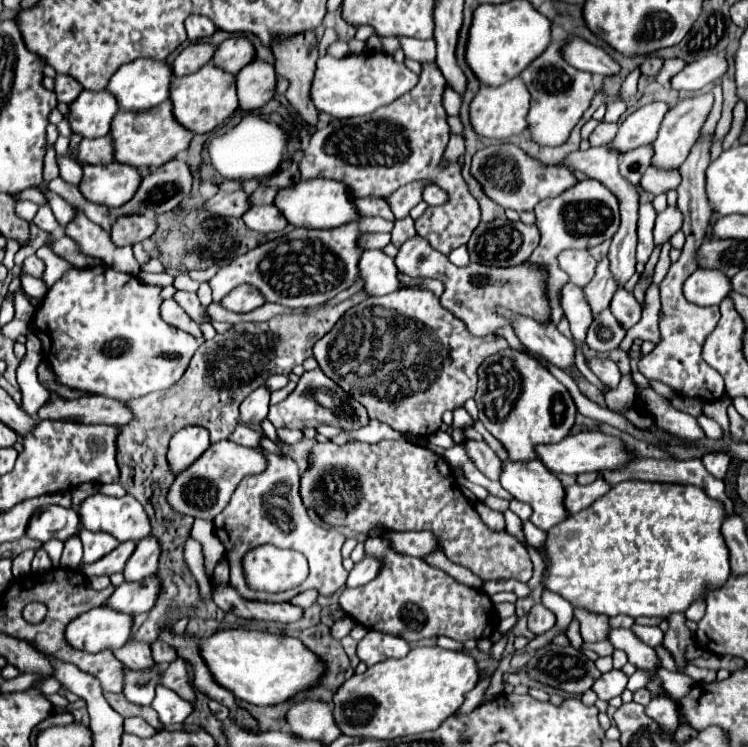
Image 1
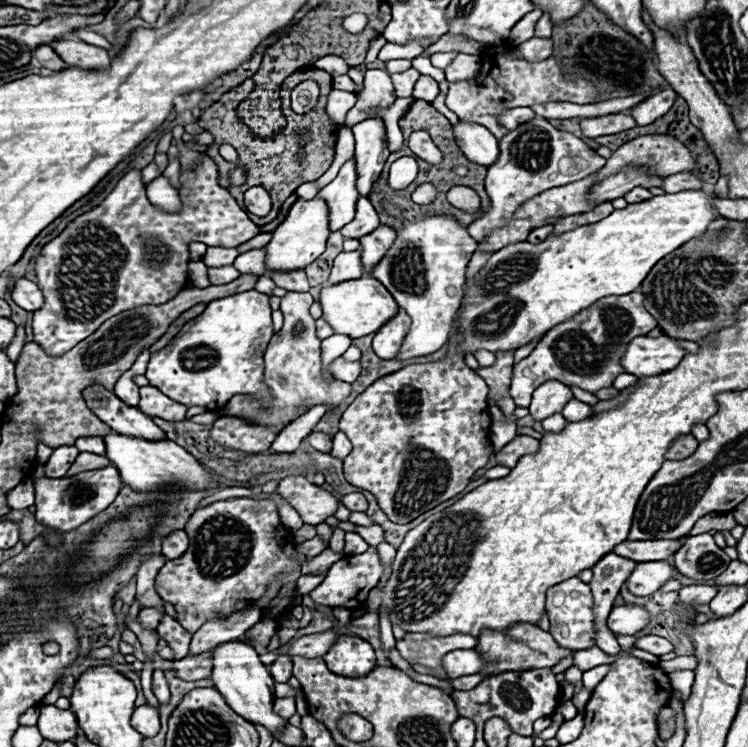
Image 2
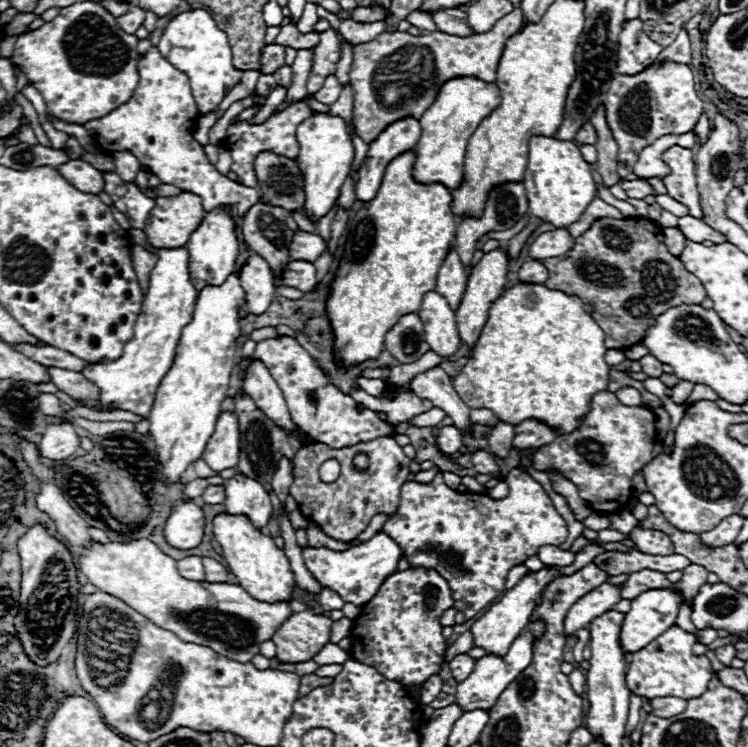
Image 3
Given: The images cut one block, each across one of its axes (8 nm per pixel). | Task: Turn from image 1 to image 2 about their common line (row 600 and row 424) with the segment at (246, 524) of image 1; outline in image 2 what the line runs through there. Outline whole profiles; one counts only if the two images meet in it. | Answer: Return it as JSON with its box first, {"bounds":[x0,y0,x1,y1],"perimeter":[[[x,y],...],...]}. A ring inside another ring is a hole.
{"bounds":[228,292,352,428],"perimeter":[[[288,292],[286,296],[280,298],[280,312],[284,314],[284,326],[282,330],[270,340],[268,350],[266,350],[266,372],[264,372],[264,382],[268,386],[268,392],[272,394],[272,404],[268,408],[260,406],[260,400],[254,400],[252,396],[238,394],[228,402],[228,416],[240,416],[248,422],[264,424],[264,426],[278,426],[284,428],[294,420],[296,404],[302,400],[312,400],[312,404],[322,404],[328,402],[328,410],[336,408],[344,398],[350,396],[352,386],[340,380],[334,380],[326,384],[320,374],[320,340],[316,338],[316,326],[314,320],[310,318],[308,308],[314,304],[314,298],[298,292]]]}

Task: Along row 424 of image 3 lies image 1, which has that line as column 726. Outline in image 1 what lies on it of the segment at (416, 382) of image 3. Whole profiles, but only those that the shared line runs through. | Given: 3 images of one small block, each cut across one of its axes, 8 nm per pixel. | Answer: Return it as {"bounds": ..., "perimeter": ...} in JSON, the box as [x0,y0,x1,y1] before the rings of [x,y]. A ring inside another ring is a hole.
{"bounds":[702,452,730,480],"perimeter":[[[712,452],[712,454],[704,454],[702,462],[704,462],[706,470],[714,478],[722,480],[726,476],[726,470],[728,470],[728,464],[730,464],[730,456],[716,456],[716,452]]]}

